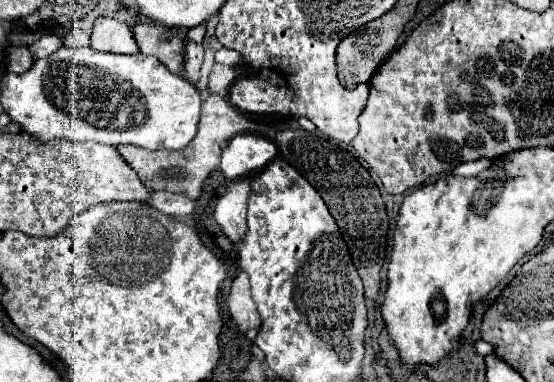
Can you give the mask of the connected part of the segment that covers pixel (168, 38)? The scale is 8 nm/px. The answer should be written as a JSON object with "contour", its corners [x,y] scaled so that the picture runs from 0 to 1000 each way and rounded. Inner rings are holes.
{"contour":[[[255,58],[236,73],[251,136],[287,152],[312,194],[330,199],[330,110],[316,73],[291,73],[276,58]]]}

